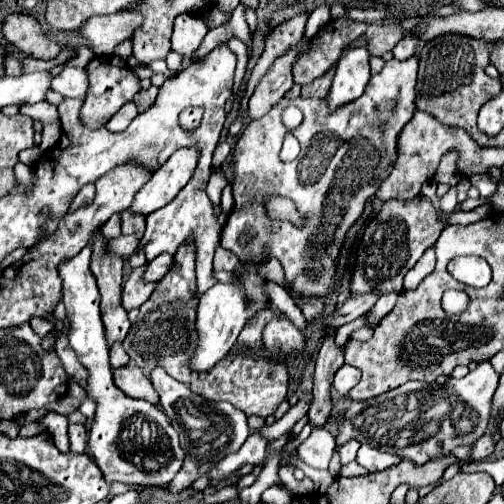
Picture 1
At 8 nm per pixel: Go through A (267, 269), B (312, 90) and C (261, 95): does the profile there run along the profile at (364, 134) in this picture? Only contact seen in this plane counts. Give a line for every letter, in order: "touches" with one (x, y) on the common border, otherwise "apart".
A: touches (280, 265)
B: touches (312, 97)
C: touches (265, 114)

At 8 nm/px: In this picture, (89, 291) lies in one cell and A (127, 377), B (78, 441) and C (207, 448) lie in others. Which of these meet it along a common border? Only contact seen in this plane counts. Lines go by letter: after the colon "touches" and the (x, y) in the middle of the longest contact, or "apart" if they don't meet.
A: touches (127, 394)
B: touches (88, 438)
C: touches (178, 439)

